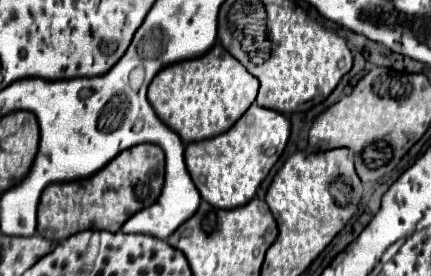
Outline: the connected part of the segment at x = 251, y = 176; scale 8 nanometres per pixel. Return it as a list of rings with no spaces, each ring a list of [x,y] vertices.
[[[254,103],[224,135],[188,143],[184,159],[200,197],[218,209],[236,209],[246,205],[282,155],[288,135],[290,121],[282,113]]]

